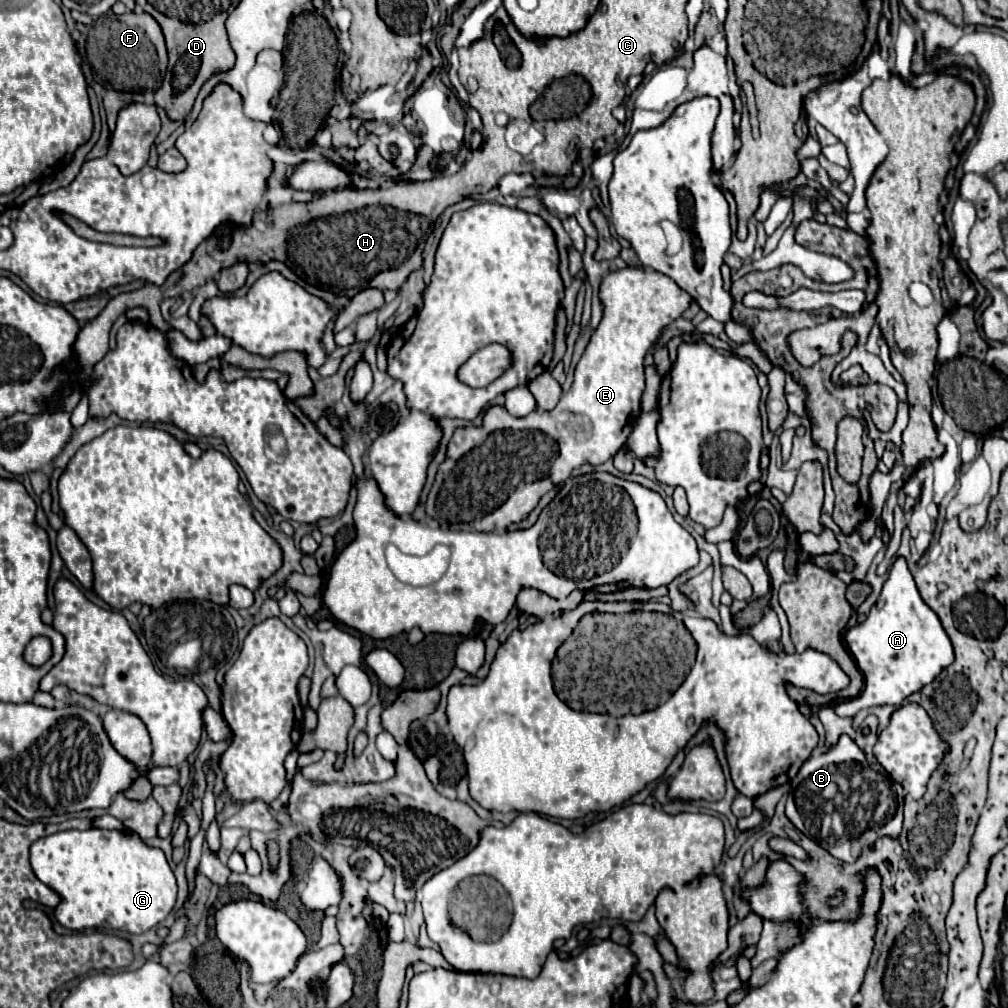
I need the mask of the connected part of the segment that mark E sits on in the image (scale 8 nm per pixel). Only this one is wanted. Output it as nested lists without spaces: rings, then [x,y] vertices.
[[[626,266],[610,272],[602,280],[600,302],[604,306],[602,322],[592,332],[590,342],[576,366],[572,388],[560,398],[556,408],[532,410],[532,414],[516,418],[508,414],[504,406],[494,404],[486,410],[482,426],[464,426],[454,430],[454,436],[446,448],[446,460],[438,466],[440,474],[436,474],[436,482],[426,500],[426,514],[434,518],[442,530],[502,532],[510,524],[526,518],[542,494],[552,490],[556,484],[566,482],[572,468],[578,468],[584,462],[598,466],[624,446],[640,414],[640,396],[644,390],[644,356],[660,336],[660,330],[680,318],[684,310],[688,310],[692,298],[666,274],[646,270],[642,266]]]

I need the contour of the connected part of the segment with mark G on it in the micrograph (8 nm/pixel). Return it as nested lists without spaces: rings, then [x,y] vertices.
[[[66,830],[44,836],[30,846],[30,864],[40,882],[60,896],[60,904],[52,908],[56,922],[68,930],[86,928],[112,928],[128,934],[142,934],[158,926],[174,908],[176,878],[164,852],[142,842],[132,830]]]

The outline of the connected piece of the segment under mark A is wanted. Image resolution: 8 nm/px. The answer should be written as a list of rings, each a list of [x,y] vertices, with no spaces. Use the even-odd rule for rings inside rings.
[[[904,556],[894,560],[878,602],[860,626],[846,632],[846,642],[864,674],[864,690],[858,698],[836,704],[838,716],[854,716],[862,708],[880,704],[900,706],[904,698],[932,682],[954,660],[950,638],[938,616],[920,598]]]

